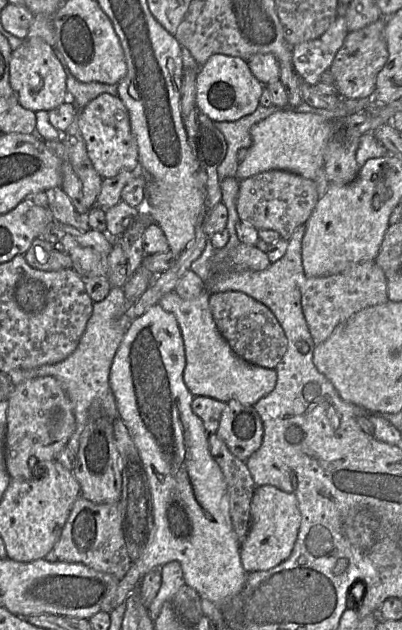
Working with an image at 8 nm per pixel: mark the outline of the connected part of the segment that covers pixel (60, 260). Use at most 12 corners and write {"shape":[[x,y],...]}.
{"shape":[[42,239],[24,257],[37,270],[72,269],[70,256]]}

